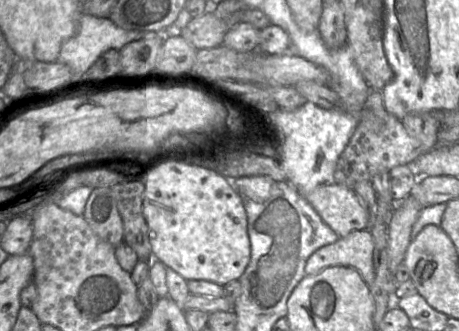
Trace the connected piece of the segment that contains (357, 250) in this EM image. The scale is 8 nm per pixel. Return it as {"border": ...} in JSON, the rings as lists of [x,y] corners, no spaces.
{"border":[[[355,230],[336,242],[313,252],[305,266],[306,275],[315,275],[331,266],[355,268],[370,287],[375,279],[374,239],[369,230]]]}

